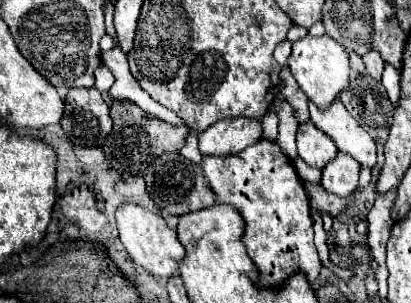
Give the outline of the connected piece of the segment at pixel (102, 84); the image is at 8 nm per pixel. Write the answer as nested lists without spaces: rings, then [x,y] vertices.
[[[102,64],[98,70],[96,70],[96,88],[102,92],[102,96],[104,98],[108,98],[108,90],[110,90],[110,86],[114,84],[114,76],[112,76],[112,72]]]

